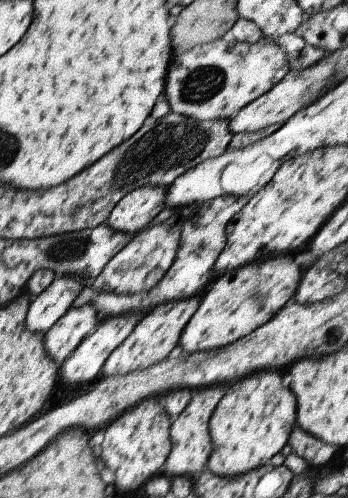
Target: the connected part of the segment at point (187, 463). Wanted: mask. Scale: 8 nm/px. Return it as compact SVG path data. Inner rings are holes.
M210 386L195 391L186 409L171 422L169 436L172 444L172 451L163 465L162 474L169 479L176 476L184 476L193 481L196 477L206 470L210 452L212 452L212 440L209 434L209 421L218 405L222 400L226 386Z

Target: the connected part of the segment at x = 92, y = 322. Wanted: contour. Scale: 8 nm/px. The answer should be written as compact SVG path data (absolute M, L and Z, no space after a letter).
M92 304L70 308L44 334L44 350L61 364L99 326L98 314Z

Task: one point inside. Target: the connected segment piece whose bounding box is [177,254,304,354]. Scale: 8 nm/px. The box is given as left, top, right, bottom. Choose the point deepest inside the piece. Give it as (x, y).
(234, 304)

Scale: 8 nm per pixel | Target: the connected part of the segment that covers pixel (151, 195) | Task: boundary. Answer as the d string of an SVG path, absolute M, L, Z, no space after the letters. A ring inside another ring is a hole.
M144 186L126 194L112 210L106 224L114 232L124 232L135 236L150 224L156 216L165 210L165 186Z

